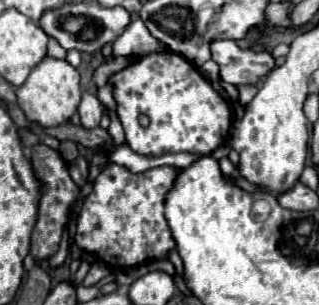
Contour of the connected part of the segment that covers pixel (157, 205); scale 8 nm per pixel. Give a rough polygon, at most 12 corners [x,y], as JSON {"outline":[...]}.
{"outline":[[109,163],[77,245],[111,269],[169,259],[163,209],[179,167]]}

